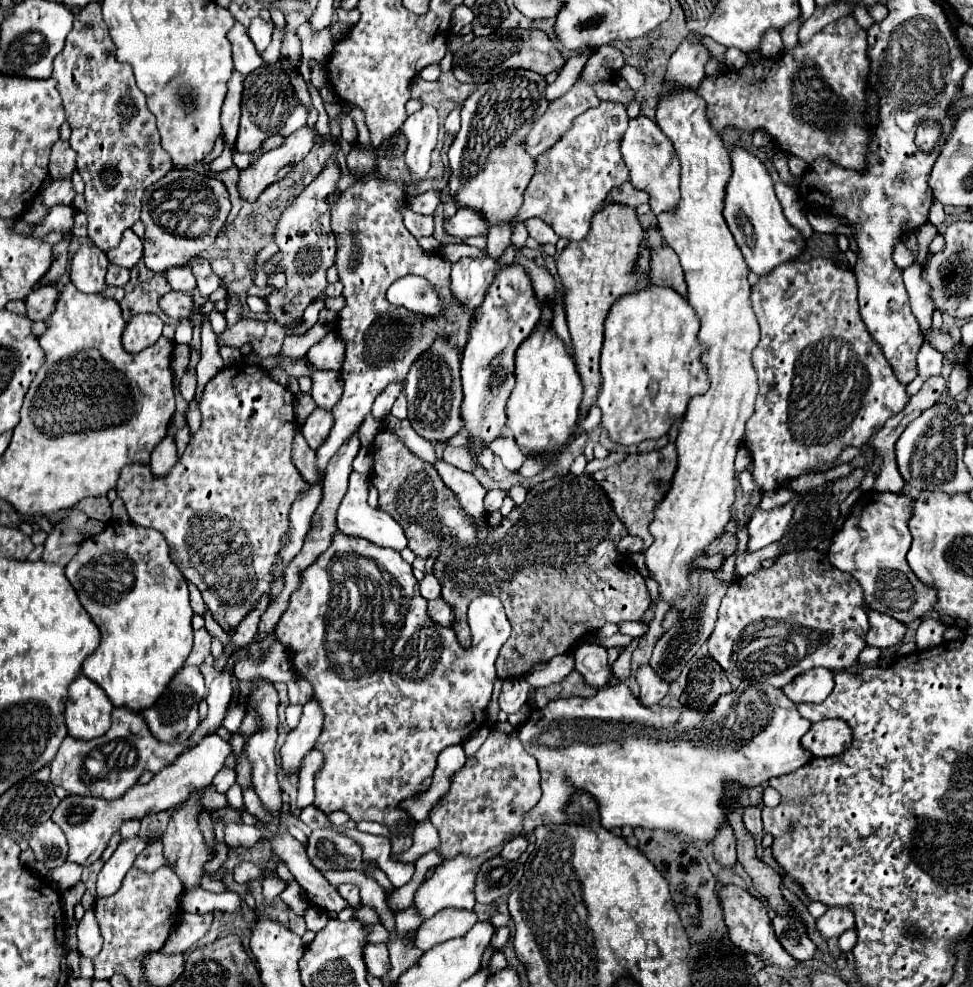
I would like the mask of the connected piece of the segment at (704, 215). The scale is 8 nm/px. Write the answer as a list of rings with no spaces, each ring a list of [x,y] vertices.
[[[674,93],[674,97],[666,97],[656,111],[656,123],[662,133],[672,141],[678,157],[680,157],[680,203],[676,213],[662,213],[658,215],[658,229],[664,241],[676,251],[680,257],[680,265],[686,275],[688,285],[688,303],[694,307],[696,315],[700,317],[700,333],[698,339],[708,345],[708,353],[704,355],[704,365],[710,373],[710,389],[694,397],[688,405],[684,421],[680,425],[680,435],[676,439],[678,449],[678,469],[674,473],[672,489],[664,497],[664,501],[656,509],[656,517],[650,523],[650,533],[654,535],[654,543],[644,551],[646,567],[652,571],[652,577],[660,585],[660,595],[670,603],[678,603],[682,595],[688,593],[690,579],[688,579],[688,565],[698,555],[704,555],[704,549],[718,539],[722,529],[730,521],[730,505],[734,503],[736,495],[736,467],[734,457],[738,445],[744,437],[744,425],[754,413],[754,401],[758,395],[756,371],[752,365],[752,351],[760,341],[758,321],[750,303],[750,289],[748,283],[748,269],[746,261],[724,221],[724,195],[726,183],[732,175],[732,163],[728,149],[724,147],[722,139],[710,129],[706,121],[706,103],[698,93]]]

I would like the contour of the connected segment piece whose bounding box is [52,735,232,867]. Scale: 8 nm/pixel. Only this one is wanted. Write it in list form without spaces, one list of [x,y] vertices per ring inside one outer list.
[[[208,735],[200,745],[184,753],[174,765],[168,765],[166,769],[156,773],[148,785],[136,785],[134,789],[130,789],[130,793],[126,793],[126,797],[120,797],[118,801],[102,801],[96,797],[78,797],[78,795],[64,797],[52,813],[52,821],[58,823],[58,827],[66,835],[68,841],[66,861],[78,863],[82,867],[90,867],[94,861],[100,859],[110,837],[120,829],[124,821],[142,819],[146,815],[172,809],[178,803],[182,803],[186,795],[192,793],[194,789],[208,787],[214,775],[224,767],[224,759],[230,753],[232,749],[228,741],[220,739],[218,735]]]

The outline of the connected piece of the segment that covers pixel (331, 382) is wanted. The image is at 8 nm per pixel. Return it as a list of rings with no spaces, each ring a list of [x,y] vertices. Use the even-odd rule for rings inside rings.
[[[310,365],[310,369],[312,369],[312,397],[314,397],[314,401],[318,403],[318,407],[322,407],[322,409],[326,409],[326,411],[332,411],[334,409],[334,405],[340,401],[340,397],[342,397],[342,377],[340,377],[340,373],[318,373],[318,369],[314,369],[312,365]]]

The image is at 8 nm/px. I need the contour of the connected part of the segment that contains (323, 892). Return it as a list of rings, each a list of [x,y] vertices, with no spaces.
[[[280,829],[278,835],[272,839],[272,849],[278,857],[282,857],[282,861],[286,863],[286,867],[290,869],[290,873],[294,875],[294,879],[298,881],[298,885],[306,891],[306,897],[310,899],[312,905],[326,909],[328,913],[340,913],[342,909],[350,907],[346,899],[340,897],[340,893],[336,891],[336,887],[332,887],[310,863],[306,849],[302,843],[298,843],[288,831]]]

